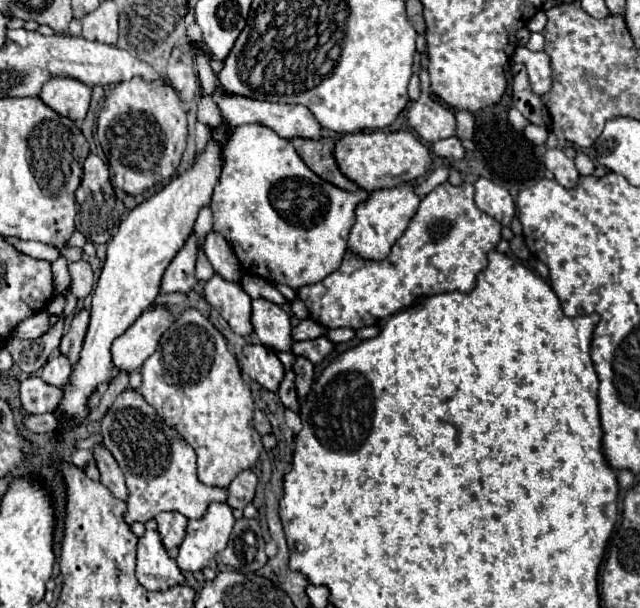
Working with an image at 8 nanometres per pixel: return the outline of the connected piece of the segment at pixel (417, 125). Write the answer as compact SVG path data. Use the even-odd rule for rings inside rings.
M422 53L421 72L419 74L421 98L409 106L409 126L425 140L437 142L449 138L457 130L455 112L443 106L439 100L430 96L430 78L427 70L428 56Z

